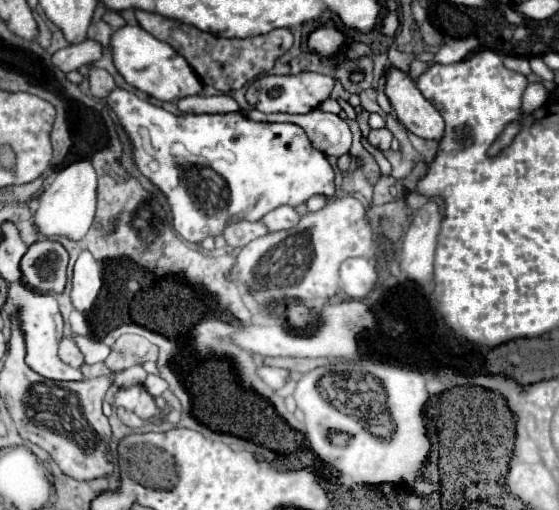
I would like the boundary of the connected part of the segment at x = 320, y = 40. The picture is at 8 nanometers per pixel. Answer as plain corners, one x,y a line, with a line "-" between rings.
327,21
325,25
311,31
307,43
309,43
311,51
319,53
327,61
333,61
341,53
345,39
347,39
345,31
339,29
339,25
335,21

